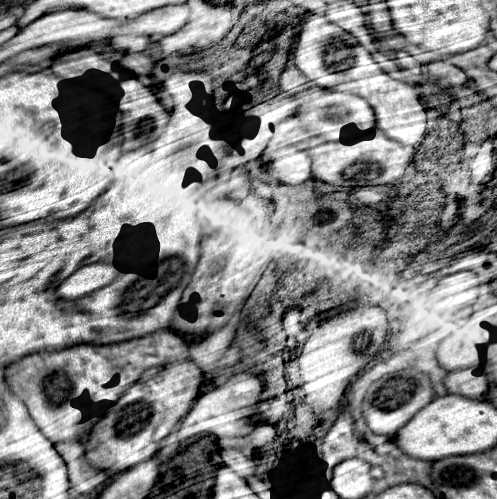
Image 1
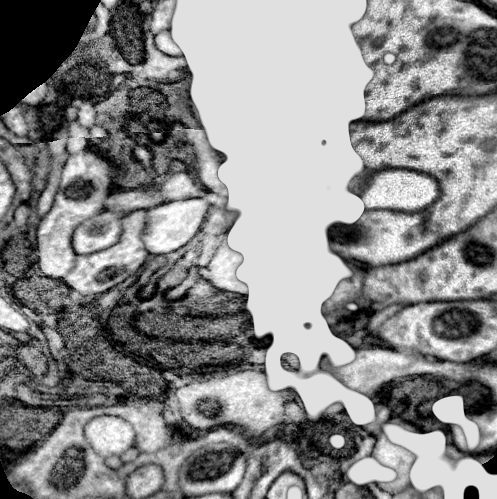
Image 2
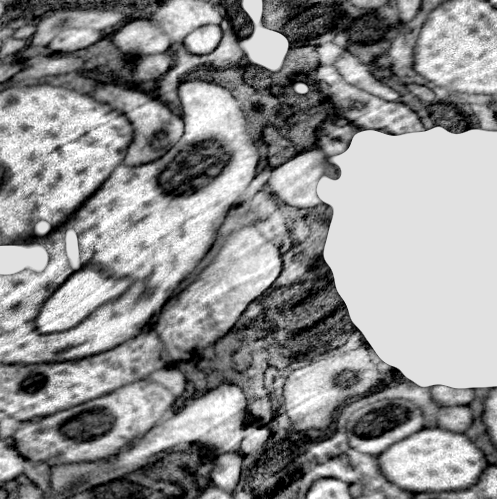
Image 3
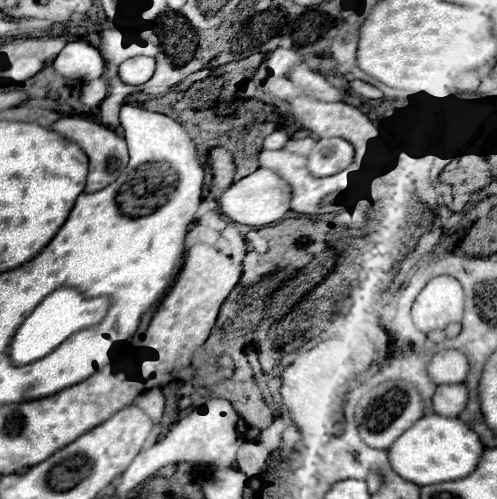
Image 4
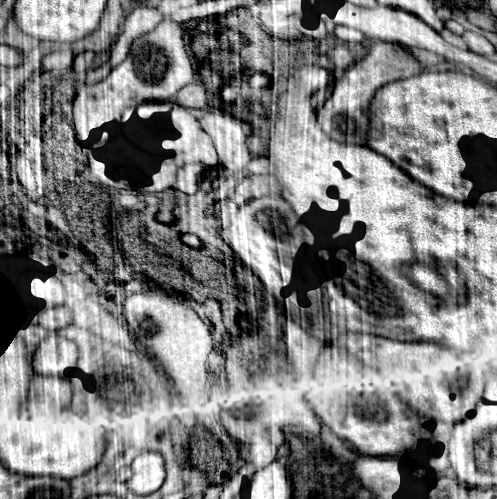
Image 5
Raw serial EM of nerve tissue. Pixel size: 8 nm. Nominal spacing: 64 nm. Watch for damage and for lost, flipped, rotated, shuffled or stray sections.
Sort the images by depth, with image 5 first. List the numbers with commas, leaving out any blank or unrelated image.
5, 1, 2, 3, 4

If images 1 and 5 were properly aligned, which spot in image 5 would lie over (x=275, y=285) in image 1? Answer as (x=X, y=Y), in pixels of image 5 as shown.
(x=231, y=275)

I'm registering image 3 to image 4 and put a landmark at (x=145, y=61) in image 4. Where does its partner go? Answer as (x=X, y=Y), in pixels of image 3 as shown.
(x=212, y=34)

